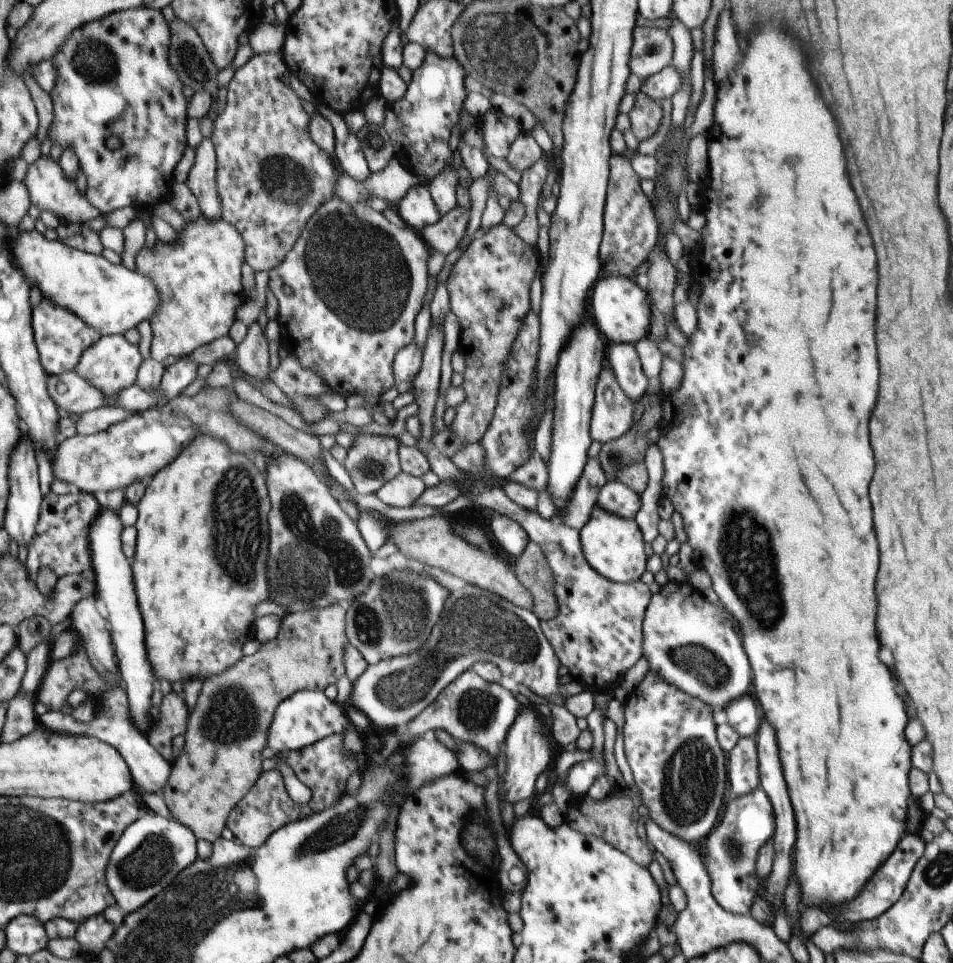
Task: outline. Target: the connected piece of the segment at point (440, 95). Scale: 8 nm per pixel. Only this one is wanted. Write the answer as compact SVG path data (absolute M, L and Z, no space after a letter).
M427 51L417 70L412 72L404 95L387 105L383 128L394 150L394 157L411 174L425 176L427 182L445 167L454 166L455 152L449 148L451 128L458 122L466 97L463 67L451 56L443 58Z

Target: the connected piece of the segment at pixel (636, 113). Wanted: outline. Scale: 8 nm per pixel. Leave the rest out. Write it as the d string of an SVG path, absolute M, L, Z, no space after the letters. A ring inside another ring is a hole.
M637 92L634 105L628 112L628 116L630 130L640 143L654 135L657 130L659 120L661 120L661 107L648 96Z

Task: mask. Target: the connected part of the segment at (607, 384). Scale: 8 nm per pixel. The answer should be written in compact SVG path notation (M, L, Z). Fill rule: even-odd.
M603 363L594 386L588 433L600 444L615 440L632 427L633 403L623 394L611 367Z

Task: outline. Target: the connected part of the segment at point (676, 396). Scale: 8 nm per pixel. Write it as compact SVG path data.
M767 28L761 30L759 34L751 34L749 42L741 48L739 52L739 62L733 70L733 74L729 76L729 80L715 88L715 98L713 104L713 120L709 131L706 134L707 143L707 161L708 172L707 178L701 185L698 192L698 207L703 210L706 221L700 230L701 240L697 240L694 245L699 250L699 268L690 269L690 282L696 282L701 287L701 295L696 306L697 328L693 334L690 334L688 344L683 349L683 361L681 361L682 379L681 386L674 392L669 393L669 400L675 402L673 404L673 412L669 422L665 420L665 428L661 428L661 436L655 443L660 448L662 454L662 497L668 498L673 505L675 511L679 512L682 517L683 530L688 537L688 544L692 548L693 563L696 567L703 568L709 575L712 582L712 590L718 596L719 602L733 616L735 626L739 624L741 630L741 642L743 642L743 650L747 654L748 663L752 672L751 696L757 702L759 712L762 712L770 727L775 728L777 734L777 744L779 744L779 760L781 760L781 768L783 768L783 778L787 784L787 792L791 798L791 806L793 806L793 814L795 814L795 828L797 828L797 840L795 840L795 876L799 882L799 890L805 890L803 894L815 902L819 900L827 900L831 902L831 906L839 906L843 900L851 900L861 886L865 884L865 880L875 872L875 868L889 856L889 852L893 852L893 848L897 846L899 834L904 833L906 828L907 802L909 802L910 790L908 787L907 772L909 772L909 752L910 744L907 744L905 736L903 736L903 728L907 724L907 716L903 710L903 702L895 692L895 682L891 680L889 670L885 668L885 664L881 664L881 660L877 658L877 632L875 632L875 590L873 590L873 580L875 580L875 570L877 570L877 542L875 542L875 534L873 534L873 522L871 522L871 506L867 500L867 486L873 474L873 456L871 456L871 448L869 448L869 440L867 440L867 422L869 422L869 414L871 408L875 404L877 398L877 356L875 356L875 302L877 302L877 294L875 294L875 286L877 286L877 272L875 272L875 254L873 254L873 246L861 216L861 210L857 206L857 200L851 192L849 180L847 180L847 172L845 172L845 160L843 160L843 152L841 152L841 144L837 138L837 130L833 124L833 118L829 114L829 110L825 108L825 104L821 102L813 82L809 80L807 68L805 68L805 60L803 60L803 52L799 48L797 42L789 40L783 32L775 30L775 28Z

